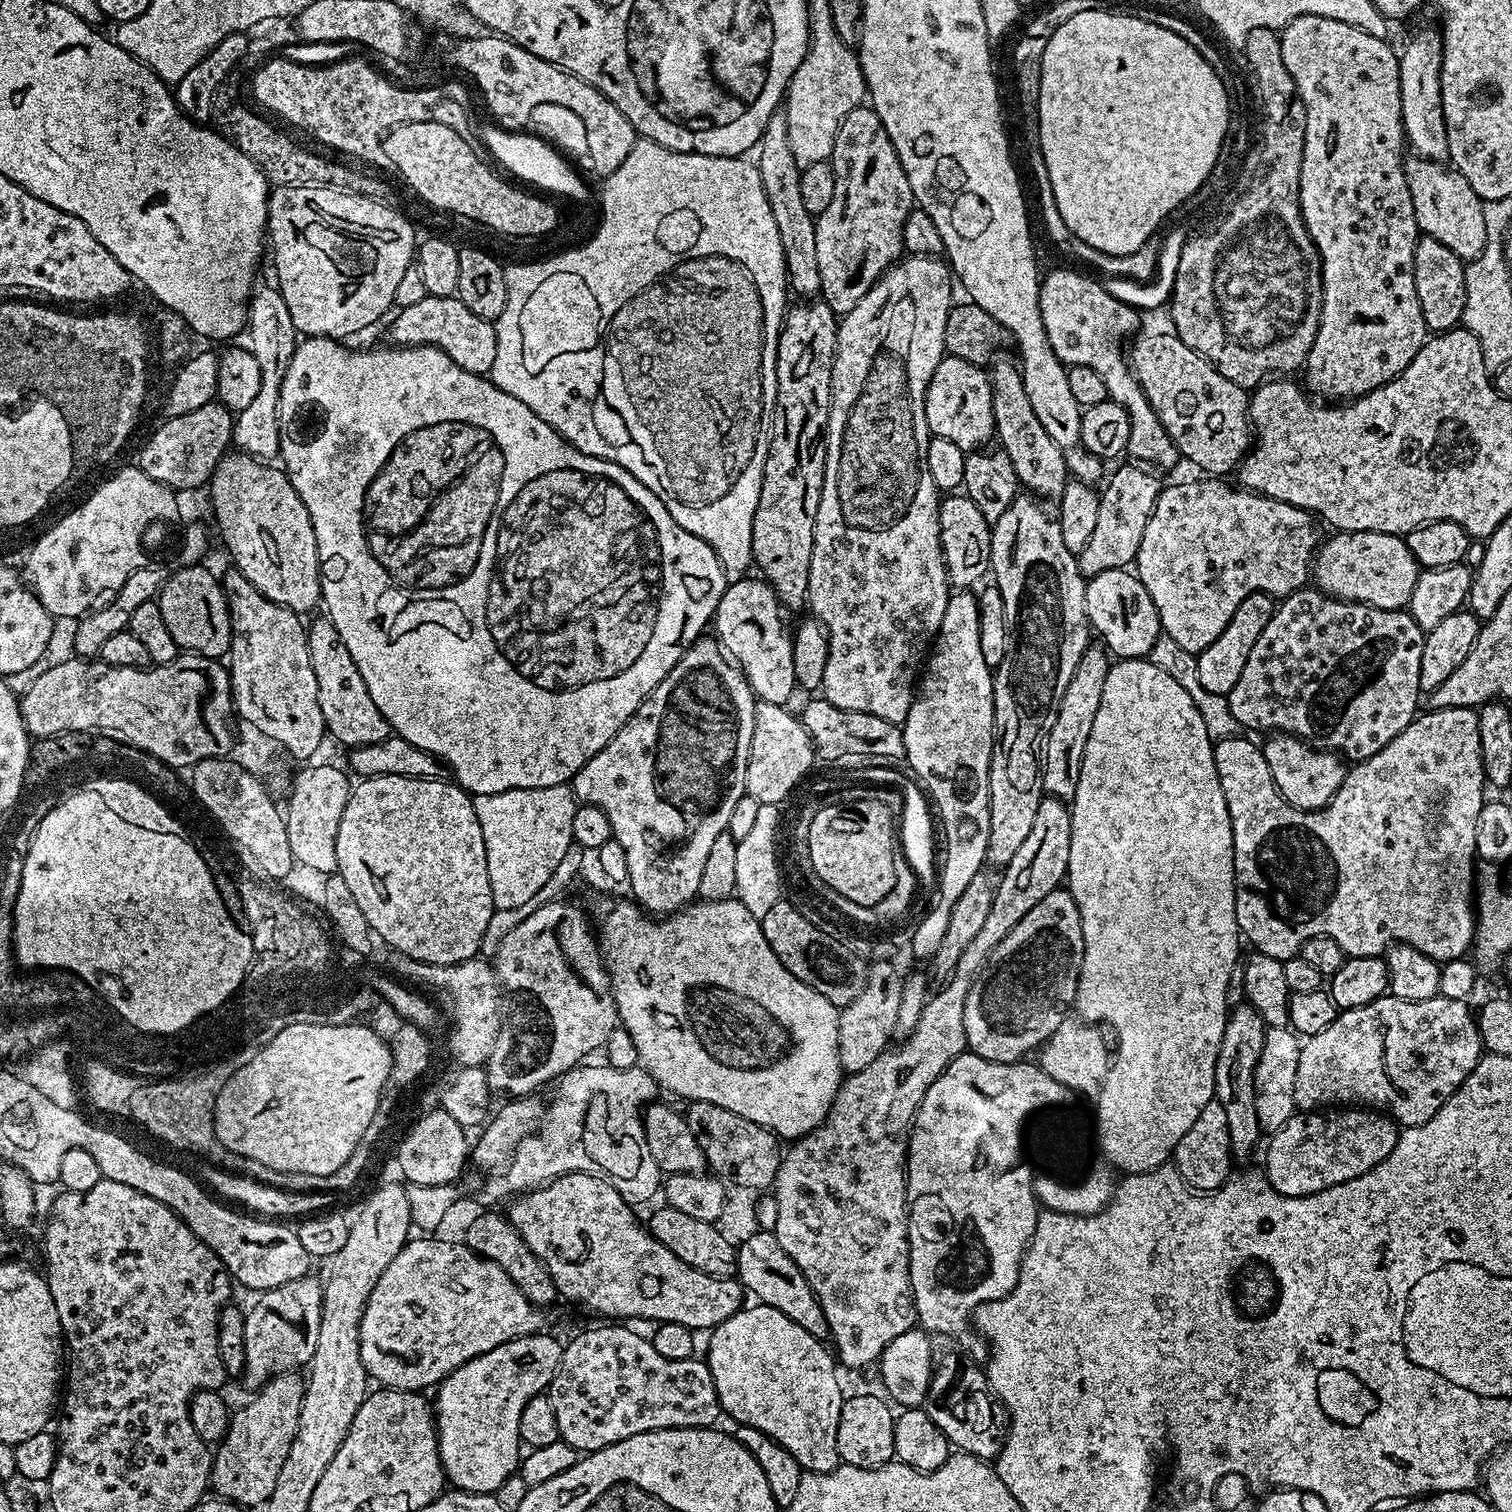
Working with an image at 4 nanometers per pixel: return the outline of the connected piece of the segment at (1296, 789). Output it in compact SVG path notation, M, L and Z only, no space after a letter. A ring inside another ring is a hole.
M1272 734L1265 740L1268 741L1263 741L1262 747L1266 766L1270 766L1272 780L1288 803L1302 812L1323 810L1331 804L1346 775L1345 761L1337 753L1313 748L1296 736L1287 734Z

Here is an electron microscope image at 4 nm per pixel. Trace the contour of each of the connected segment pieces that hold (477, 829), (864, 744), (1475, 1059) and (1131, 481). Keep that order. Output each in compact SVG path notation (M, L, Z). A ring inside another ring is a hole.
M370 776L359 781L353 787L346 810L342 810L342 822L338 824L338 874L350 886L354 902L366 914L366 922L374 926L381 941L392 948L397 948L400 956L409 956L411 960L420 960L423 964L461 964L467 960L477 959L481 955L483 936L490 926L494 911L491 898L490 874L487 873L486 846L483 845L482 827L472 805L473 797L465 792L459 784L439 780L411 780L401 776Z
M823 698L812 700L802 713L804 729L810 734L812 746L819 759L844 760L847 756L873 756L876 762L900 762L904 760L904 730L901 725L886 722L874 714L842 710Z
M1385 994L1374 1002L1361 1008L1349 1008L1341 1011L1336 1021L1316 1036L1307 1037L1303 1041L1300 1057L1298 1058L1298 1078L1294 1078L1294 1098L1297 1109L1320 1110L1325 1106L1348 1106L1355 1102L1360 1106L1367 1106L1372 1110L1384 1110L1390 1113L1393 1120L1400 1126L1411 1126L1413 1124L1424 1124L1456 1093L1466 1082L1468 1075L1474 1070L1482 1055L1482 1041L1474 1012L1468 1009L1469 1005L1463 1000L1445 1000L1440 996L1430 998L1426 1002L1406 1002L1402 998Z
M1136 462L1127 463L1113 474L1112 481L1105 486L1104 492L1102 488L1099 493L1098 523L1094 526L1094 534L1090 534L1090 542L1086 542L1083 551L1085 557L1108 556L1106 564L1109 568L1127 569L1135 561L1140 538L1156 500L1160 497L1162 487L1162 481L1155 476L1155 471Z

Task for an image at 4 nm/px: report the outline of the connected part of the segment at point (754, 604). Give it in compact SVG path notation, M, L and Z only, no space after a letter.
M745 578L725 587L712 622L725 653L741 668L759 701L787 705L797 682L794 678L792 634L787 630L780 601L767 581Z

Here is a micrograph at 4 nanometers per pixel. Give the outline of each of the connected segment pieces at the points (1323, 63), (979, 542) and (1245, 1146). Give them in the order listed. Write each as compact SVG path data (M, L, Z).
M1299 16L1285 24L1282 31L1279 33L1280 45L1282 46L1282 62L1286 62L1286 70L1290 70L1290 78L1294 78L1296 83L1296 95L1300 101L1304 103L1306 110L1306 138L1304 139L1304 149L1302 150L1302 170L1300 171L1300 213L1304 219L1304 225L1308 231L1308 239L1314 245L1314 251L1318 257L1319 263L1324 263L1324 269L1319 269L1318 283L1320 286L1320 325L1316 331L1316 337L1312 343L1312 349L1308 352L1306 361L1306 369L1308 368L1308 384L1309 389L1317 388L1320 392L1325 392L1328 396L1344 396L1340 398L1359 398L1366 395L1368 392L1373 392L1376 388L1381 388L1383 384L1388 384L1394 377L1399 376L1402 370L1406 370L1406 366L1410 366L1410 362L1418 354L1418 350L1424 345L1426 339L1426 329L1424 319L1422 318L1422 306L1418 306L1418 290L1414 290L1414 250L1418 239L1418 229L1416 227L1416 215L1414 214L1414 202L1410 198L1410 186L1406 182L1406 174L1404 173L1404 162L1406 152L1406 141L1404 139L1404 123L1402 122L1402 94L1400 93L1400 58L1397 49L1391 48L1391 43L1382 38L1374 38L1374 34L1366 34L1366 30L1358 30L1356 24L1350 22L1338 22L1334 18L1322 18L1321 16Z
M948 494L940 501L940 549L944 555L944 568L948 571L948 582L953 589L968 590L990 572L992 562L992 529L990 521L967 494Z
M1245 1002L1231 1009L1218 1050L1214 1099L1220 1103L1222 1110L1226 1110L1232 1154L1237 1161L1250 1159L1256 1143L1259 1142L1260 1136L1262 1137L1262 1129L1258 1122L1258 1106L1254 1106L1254 1074L1258 1058L1262 1058L1262 1046L1266 1042L1267 1033L1268 1028L1263 1018L1256 1013L1251 1004Z

